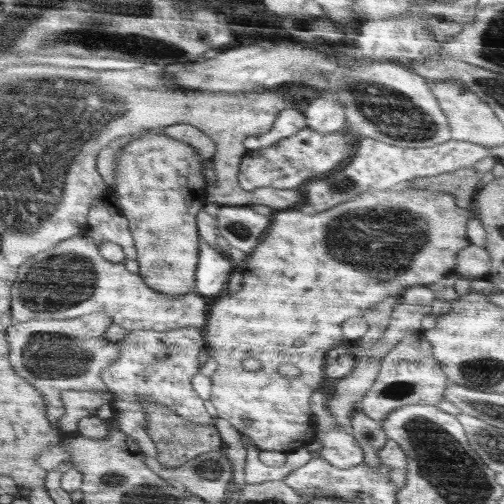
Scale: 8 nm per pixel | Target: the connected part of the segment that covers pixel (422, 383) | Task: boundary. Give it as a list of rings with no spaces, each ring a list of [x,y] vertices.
[[[422,332],[404,336],[396,346],[382,359],[382,368],[372,387],[360,400],[360,408],[376,422],[381,422],[402,406],[428,404],[434,406],[444,399],[444,389],[448,383],[443,367],[433,356],[433,349]]]

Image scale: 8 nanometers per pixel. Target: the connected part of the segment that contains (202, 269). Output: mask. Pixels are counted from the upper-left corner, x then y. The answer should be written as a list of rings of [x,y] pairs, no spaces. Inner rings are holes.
[[[199,238],[200,248],[196,268],[196,293],[202,297],[214,297],[224,292],[235,270],[233,262],[217,246],[212,247]]]

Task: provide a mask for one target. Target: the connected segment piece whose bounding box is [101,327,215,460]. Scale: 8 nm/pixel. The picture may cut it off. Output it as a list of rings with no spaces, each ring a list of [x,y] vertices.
[[[184,327],[176,330],[132,331],[124,341],[120,341],[120,354],[117,360],[101,373],[102,381],[106,383],[109,394],[118,397],[113,407],[114,416],[122,433],[126,434],[144,453],[145,456],[157,458],[158,452],[146,432],[146,418],[142,412],[140,401],[152,399],[180,417],[198,424],[215,424],[215,418],[210,416],[204,407],[202,398],[196,393],[190,381],[202,367],[198,360],[204,359],[206,342],[203,340],[204,331]]]

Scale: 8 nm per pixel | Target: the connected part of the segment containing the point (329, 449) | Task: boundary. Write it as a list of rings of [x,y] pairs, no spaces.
[[[333,430],[316,432],[316,442],[321,443],[321,450],[315,456],[325,458],[330,464],[340,469],[354,467],[364,460],[363,449],[350,431]]]

